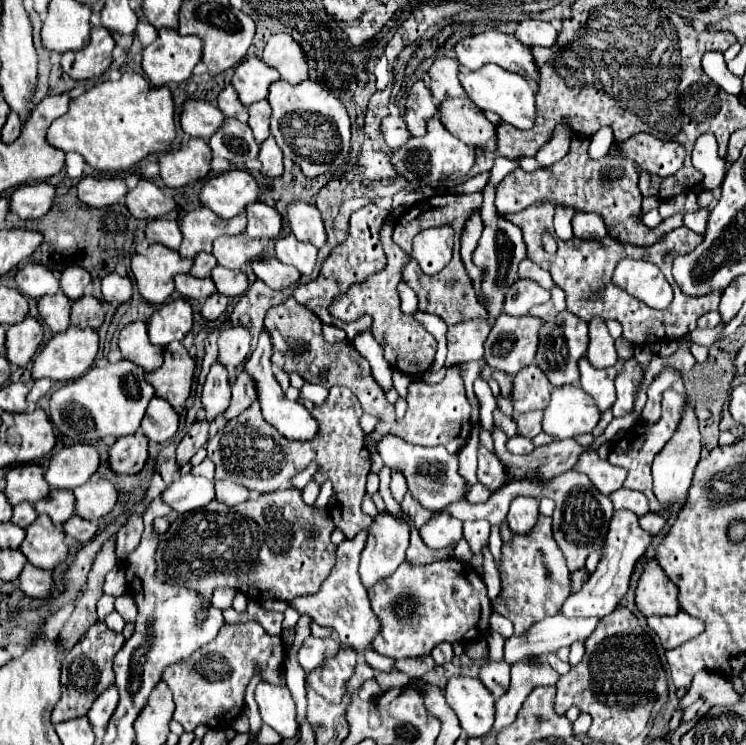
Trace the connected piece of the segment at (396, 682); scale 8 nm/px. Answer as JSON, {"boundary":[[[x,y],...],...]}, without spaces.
{"boundary":[[[399,671],[377,673],[377,675],[375,675],[375,679],[377,679],[377,683],[379,683],[379,687],[381,687],[383,691],[393,689],[393,687],[403,687],[403,685],[407,685],[407,683],[409,683],[409,677],[407,677],[407,675],[403,675],[403,673],[399,673]]]}

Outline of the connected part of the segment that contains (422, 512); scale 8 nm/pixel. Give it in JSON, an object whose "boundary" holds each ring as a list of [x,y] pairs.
{"boundary":[[[409,493],[405,495],[405,499],[403,499],[403,503],[401,503],[401,507],[403,507],[403,511],[415,521],[415,525],[417,527],[421,527],[423,523],[427,523],[431,517],[433,517],[433,513],[431,511],[427,511],[419,501],[415,501]]]}

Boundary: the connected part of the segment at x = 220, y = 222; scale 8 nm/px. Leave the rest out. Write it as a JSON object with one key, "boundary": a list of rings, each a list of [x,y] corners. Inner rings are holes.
{"boundary":[[[193,209],[183,219],[179,219],[179,229],[183,235],[179,255],[185,259],[193,259],[201,251],[211,251],[211,241],[221,235],[239,235],[243,233],[243,225],[247,219],[243,215],[233,219],[221,219],[211,213],[211,209]]]}

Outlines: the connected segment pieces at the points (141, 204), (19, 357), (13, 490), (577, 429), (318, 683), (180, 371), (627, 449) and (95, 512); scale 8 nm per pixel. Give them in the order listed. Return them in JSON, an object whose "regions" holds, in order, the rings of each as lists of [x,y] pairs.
{"regions":[[[[141,179],[135,189],[127,191],[125,205],[137,219],[157,219],[175,209],[175,201],[147,179]]],[[[27,315],[19,325],[9,327],[7,339],[5,339],[5,349],[7,349],[5,357],[9,359],[11,365],[25,367],[35,355],[41,341],[43,341],[41,323]]],[[[25,463],[25,465],[11,467],[5,475],[3,493],[11,505],[17,505],[21,501],[35,503],[47,497],[49,487],[43,477],[43,467],[37,463]]],[[[579,385],[553,387],[549,405],[543,411],[543,431],[547,435],[553,435],[557,439],[577,437],[581,433],[591,433],[593,427],[597,425],[597,421],[599,421],[599,409],[597,409],[595,401],[591,401],[591,397],[587,397],[587,393],[583,393],[583,389]]],[[[341,647],[335,657],[325,659],[323,665],[307,673],[305,683],[327,701],[339,703],[347,691],[347,681],[355,671],[355,663],[357,663],[357,653],[351,647]]],[[[179,341],[165,347],[163,359],[165,361],[157,371],[145,373],[145,379],[149,385],[153,385],[155,395],[165,399],[179,413],[191,393],[195,359]]],[[[667,389],[663,393],[663,415],[661,419],[655,423],[655,425],[643,425],[643,423],[637,423],[635,425],[635,437],[633,433],[627,433],[619,443],[617,447],[609,453],[609,463],[611,465],[619,465],[619,467],[625,467],[629,473],[627,473],[627,481],[625,481],[625,487],[627,489],[635,489],[635,491],[641,491],[647,495],[649,499],[649,507],[651,511],[655,513],[661,513],[663,511],[663,505],[659,505],[657,497],[653,495],[651,491],[651,463],[655,459],[655,455],[665,447],[665,443],[669,441],[669,435],[675,431],[675,425],[679,425],[679,413],[683,413],[683,395],[681,393],[675,393],[673,389]]],[[[105,479],[87,481],[85,485],[73,489],[73,495],[75,495],[75,515],[87,521],[97,521],[99,517],[107,515],[117,503],[117,489]]]]}

